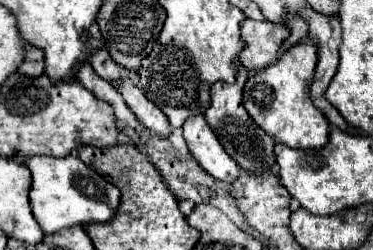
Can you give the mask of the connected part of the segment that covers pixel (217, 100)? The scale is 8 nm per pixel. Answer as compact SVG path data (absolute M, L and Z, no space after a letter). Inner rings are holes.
M239 66L237 74L235 74L235 82L227 84L227 82L215 82L211 86L211 106L205 112L205 118L211 126L211 130L217 134L219 142L223 144L223 148L227 150L227 154L245 170L255 168L257 172L261 172L263 168L273 168L277 172L277 162L275 162L275 154L273 154L273 146L275 140L265 134L247 114L245 106L243 106L243 86L245 80L249 76L249 68Z

